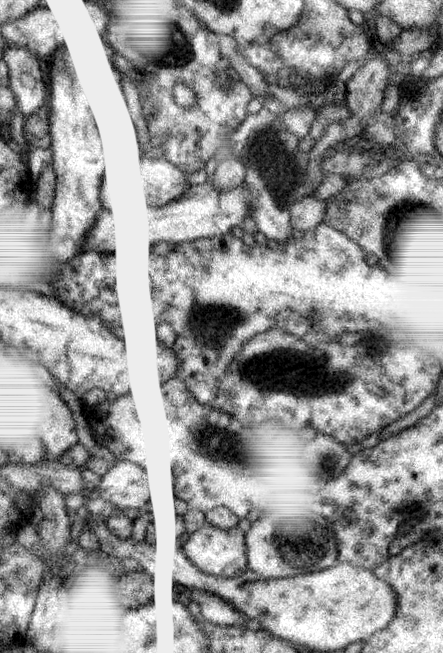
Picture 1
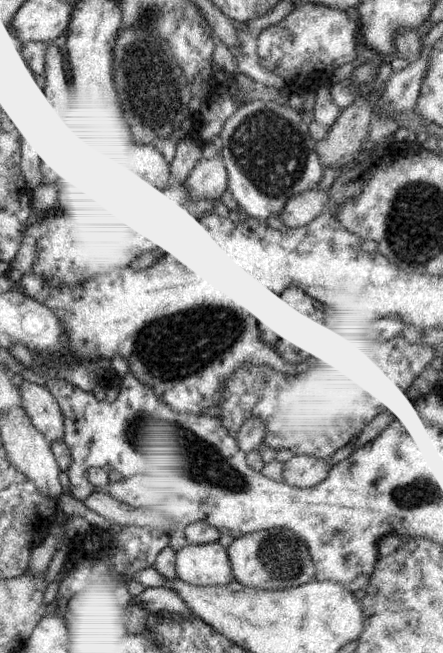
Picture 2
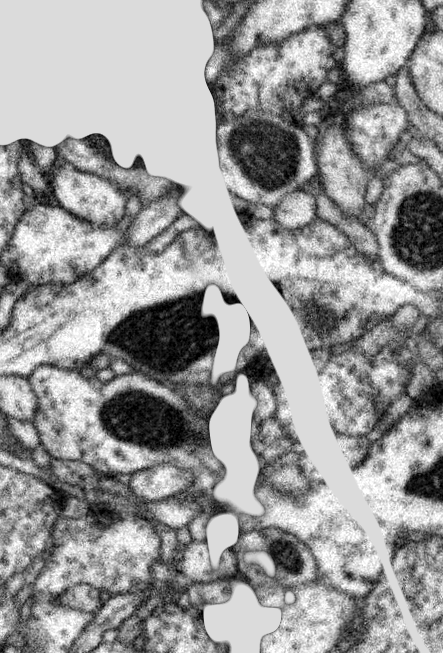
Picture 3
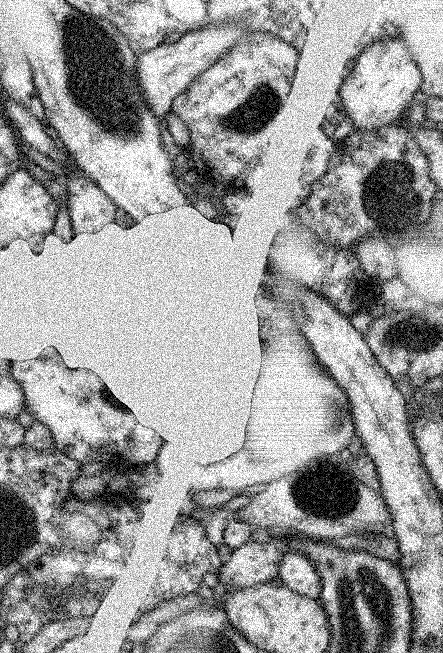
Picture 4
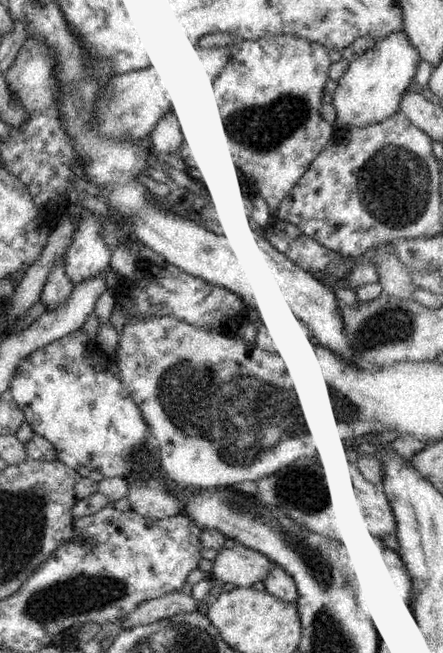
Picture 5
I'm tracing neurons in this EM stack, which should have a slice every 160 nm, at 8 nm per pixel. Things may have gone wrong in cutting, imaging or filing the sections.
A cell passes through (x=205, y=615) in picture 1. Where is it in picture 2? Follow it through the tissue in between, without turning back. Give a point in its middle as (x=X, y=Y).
(x=156, y=601)

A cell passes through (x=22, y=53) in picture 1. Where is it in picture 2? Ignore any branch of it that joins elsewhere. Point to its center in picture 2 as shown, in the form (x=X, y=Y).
(x=58, y=96)

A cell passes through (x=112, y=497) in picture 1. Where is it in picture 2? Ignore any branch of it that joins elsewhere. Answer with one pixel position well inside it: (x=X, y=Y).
(x=141, y=491)

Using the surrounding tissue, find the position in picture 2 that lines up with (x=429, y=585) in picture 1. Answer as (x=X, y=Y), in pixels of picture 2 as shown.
(x=410, y=594)

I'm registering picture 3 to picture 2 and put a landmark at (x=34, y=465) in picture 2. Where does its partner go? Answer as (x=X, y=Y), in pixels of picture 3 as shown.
(x=23, y=466)

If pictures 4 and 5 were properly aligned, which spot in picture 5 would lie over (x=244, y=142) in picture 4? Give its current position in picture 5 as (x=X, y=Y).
(x=269, y=144)

